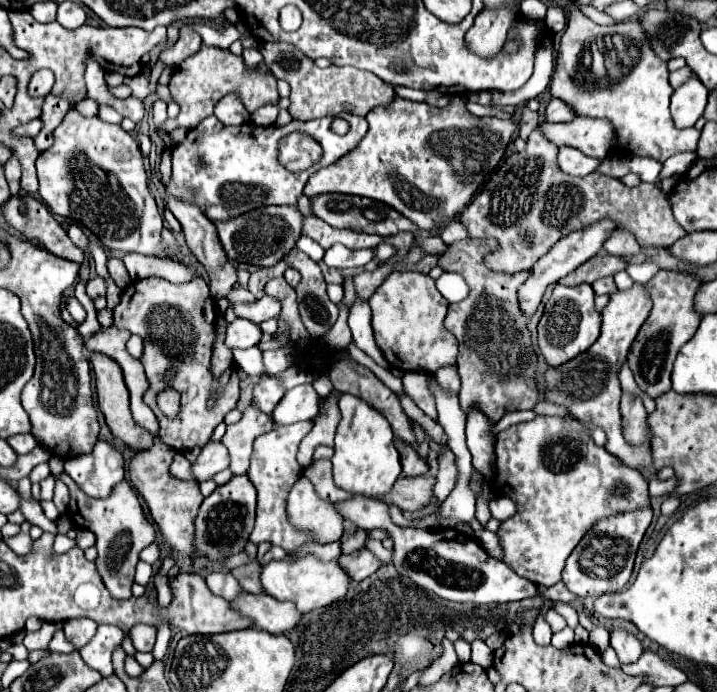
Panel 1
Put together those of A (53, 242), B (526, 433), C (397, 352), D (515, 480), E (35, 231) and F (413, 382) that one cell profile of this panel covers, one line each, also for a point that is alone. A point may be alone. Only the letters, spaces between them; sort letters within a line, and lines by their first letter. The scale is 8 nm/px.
A E
B D
C
F

